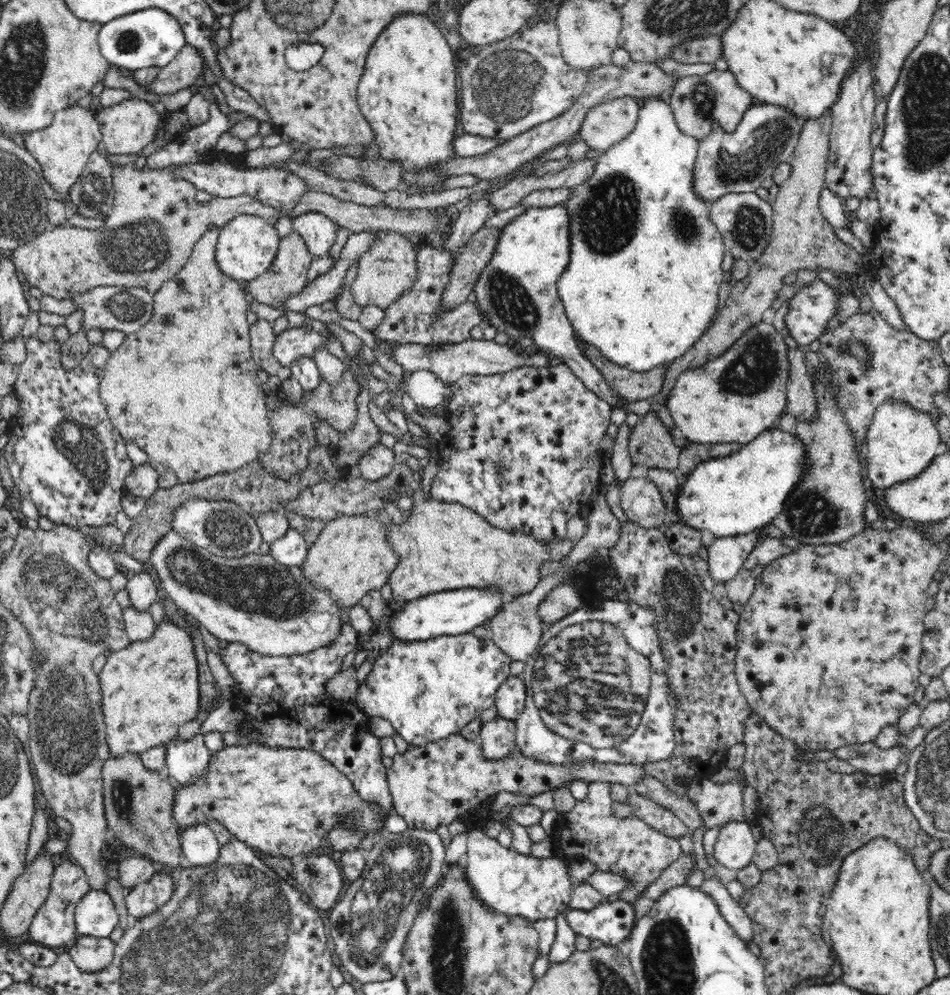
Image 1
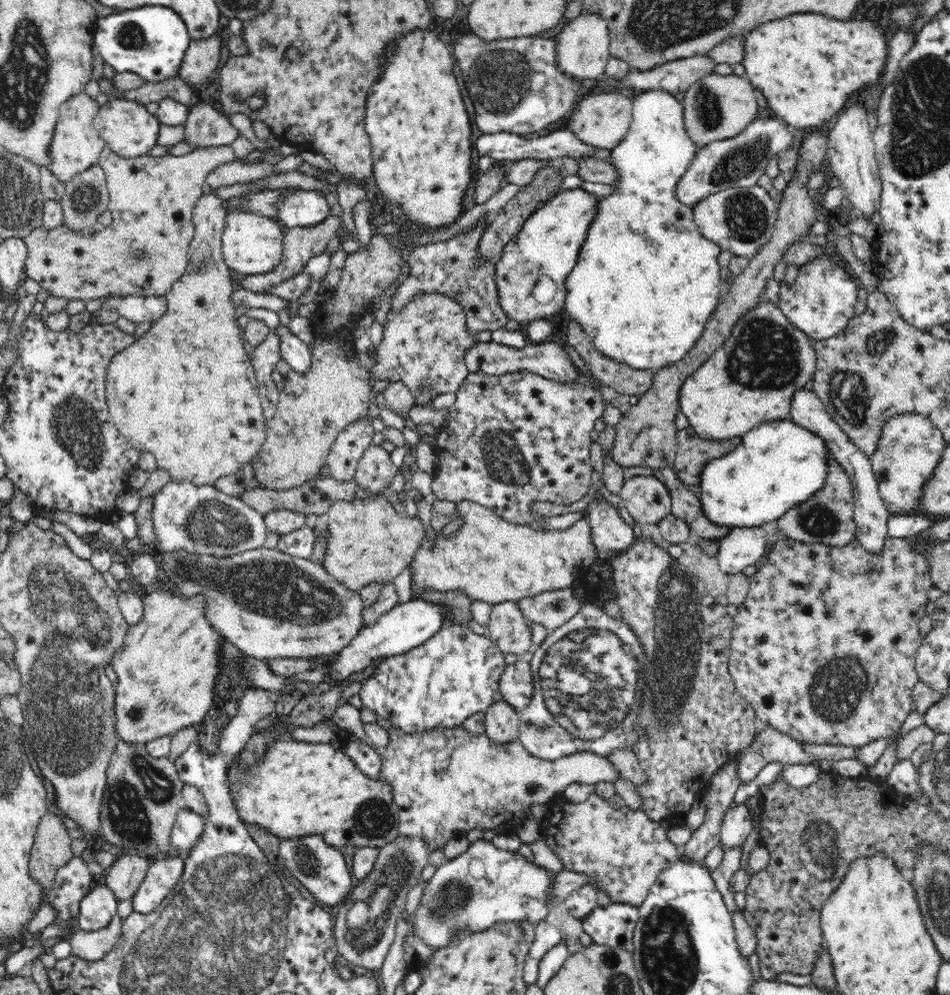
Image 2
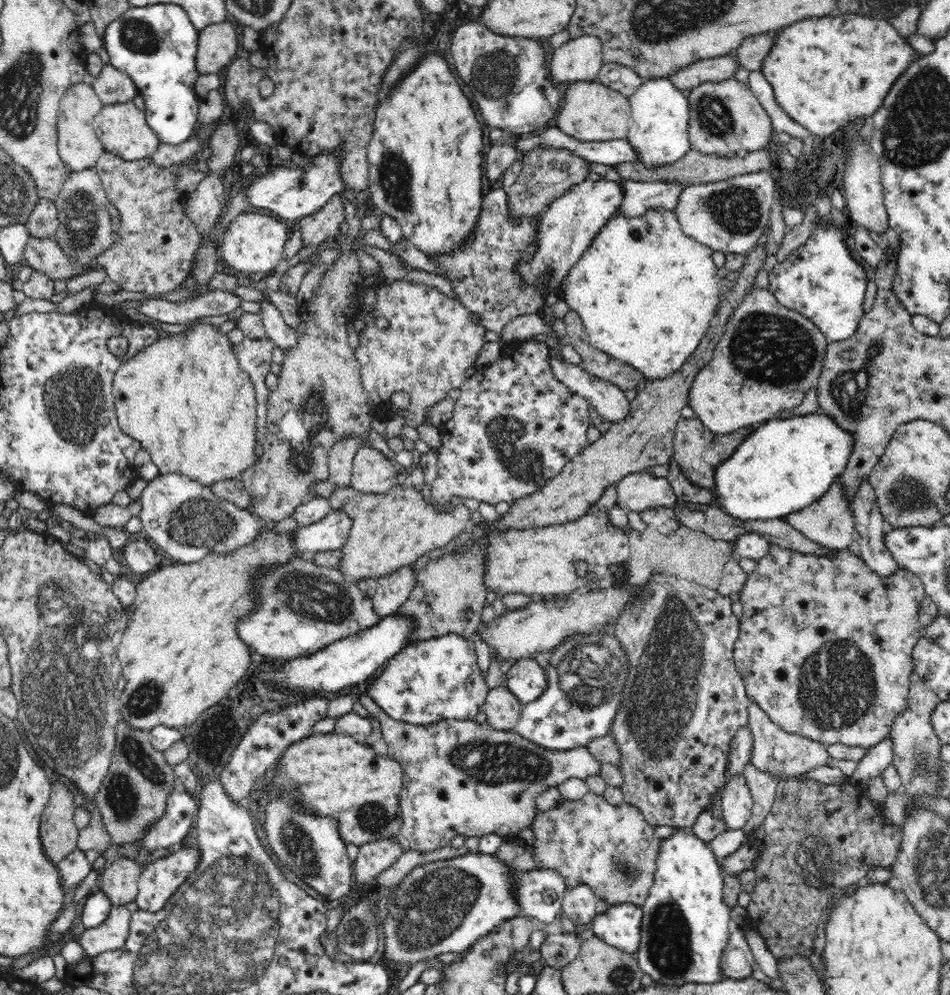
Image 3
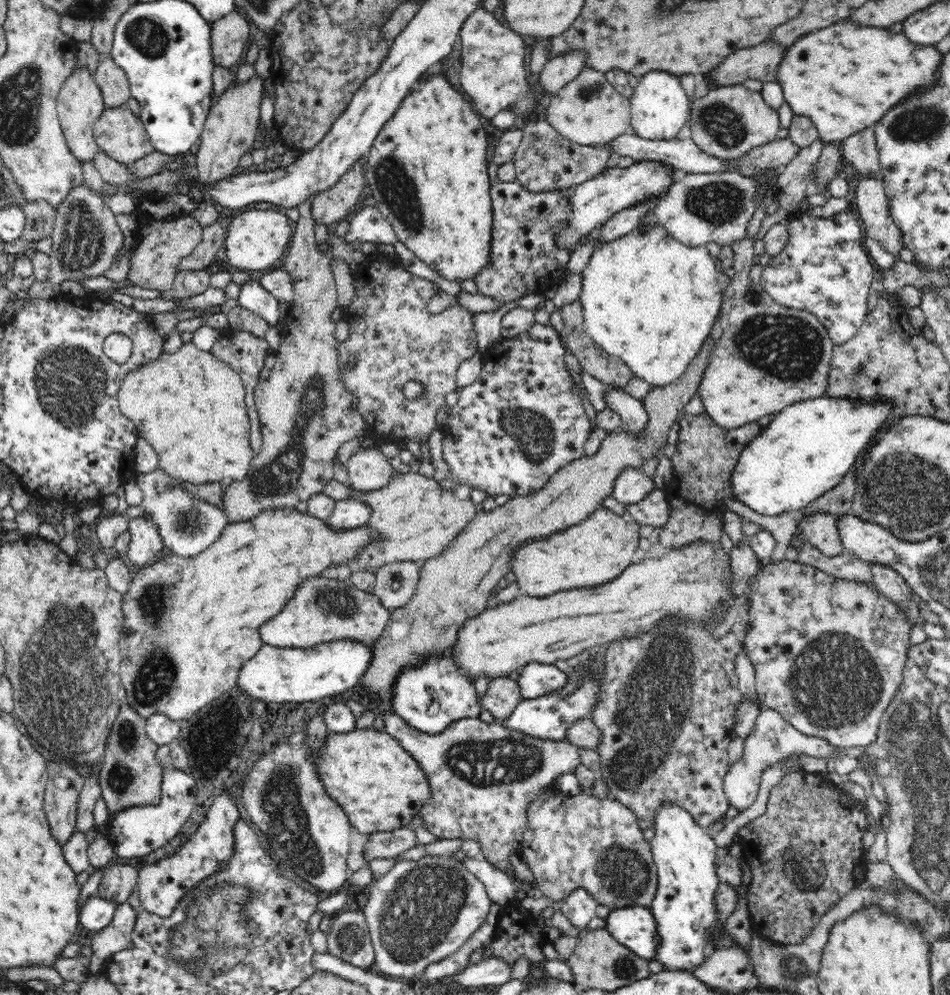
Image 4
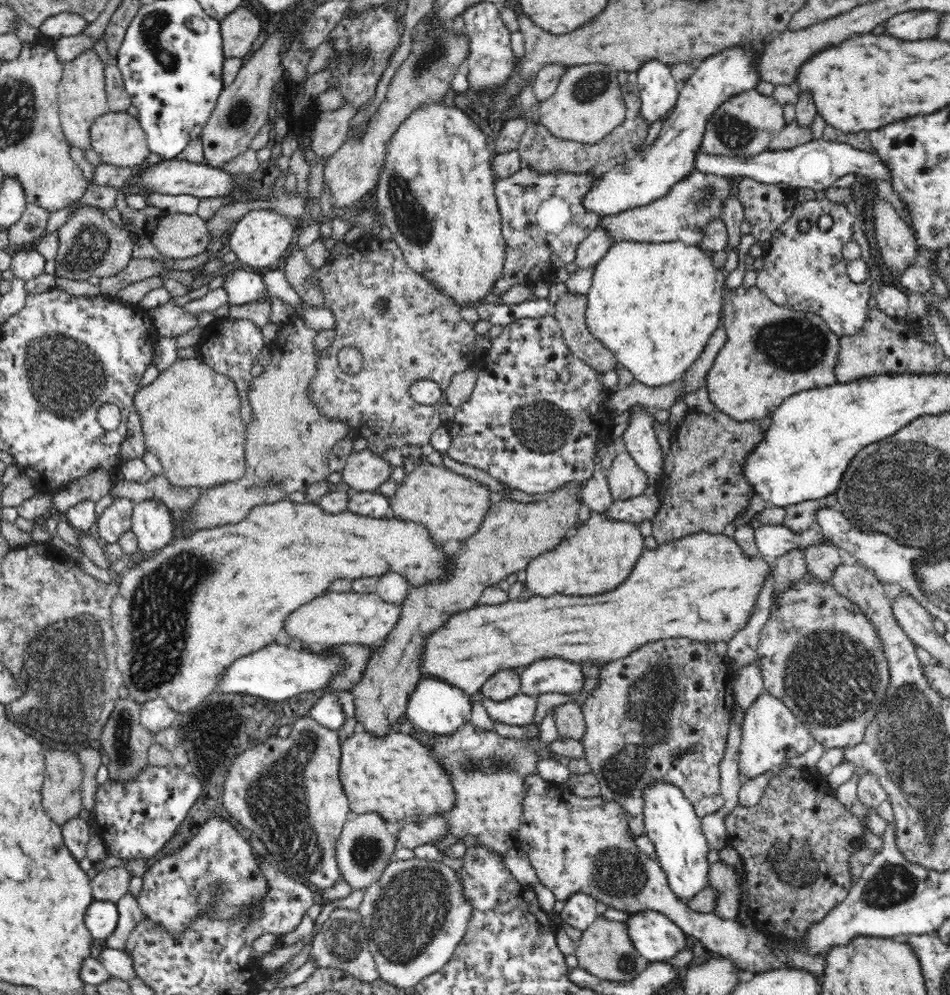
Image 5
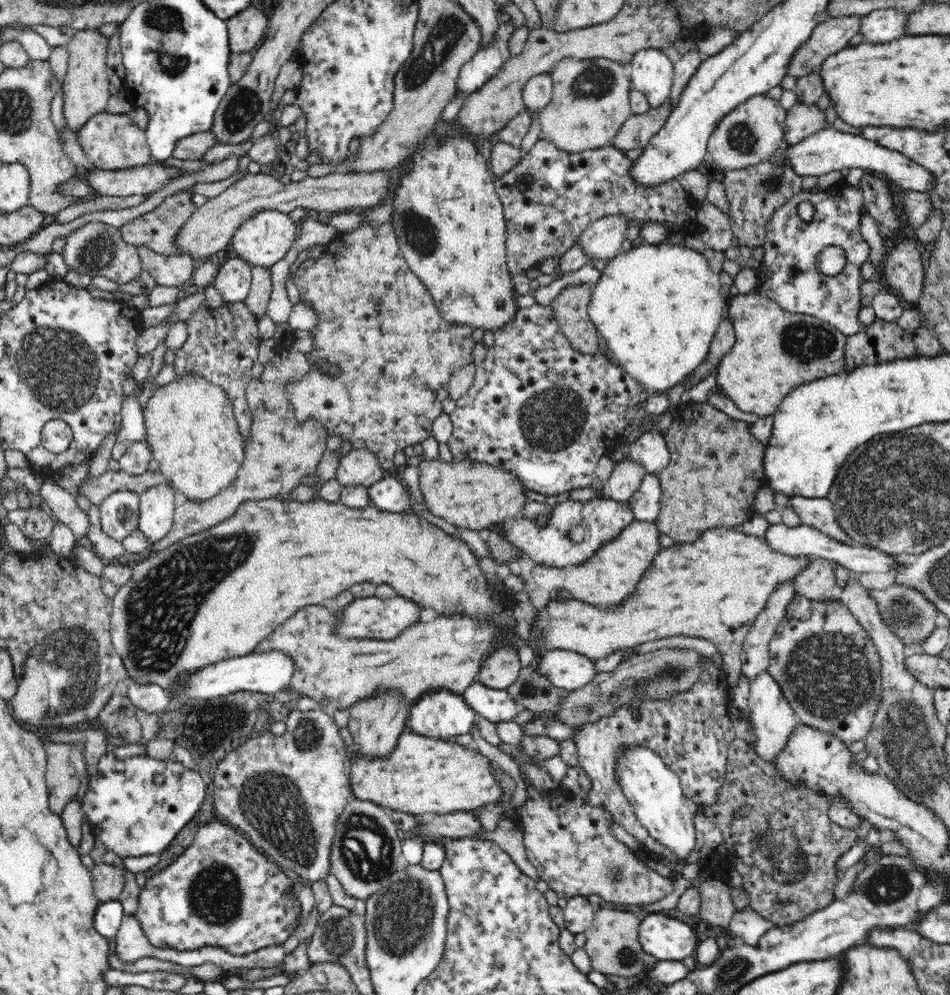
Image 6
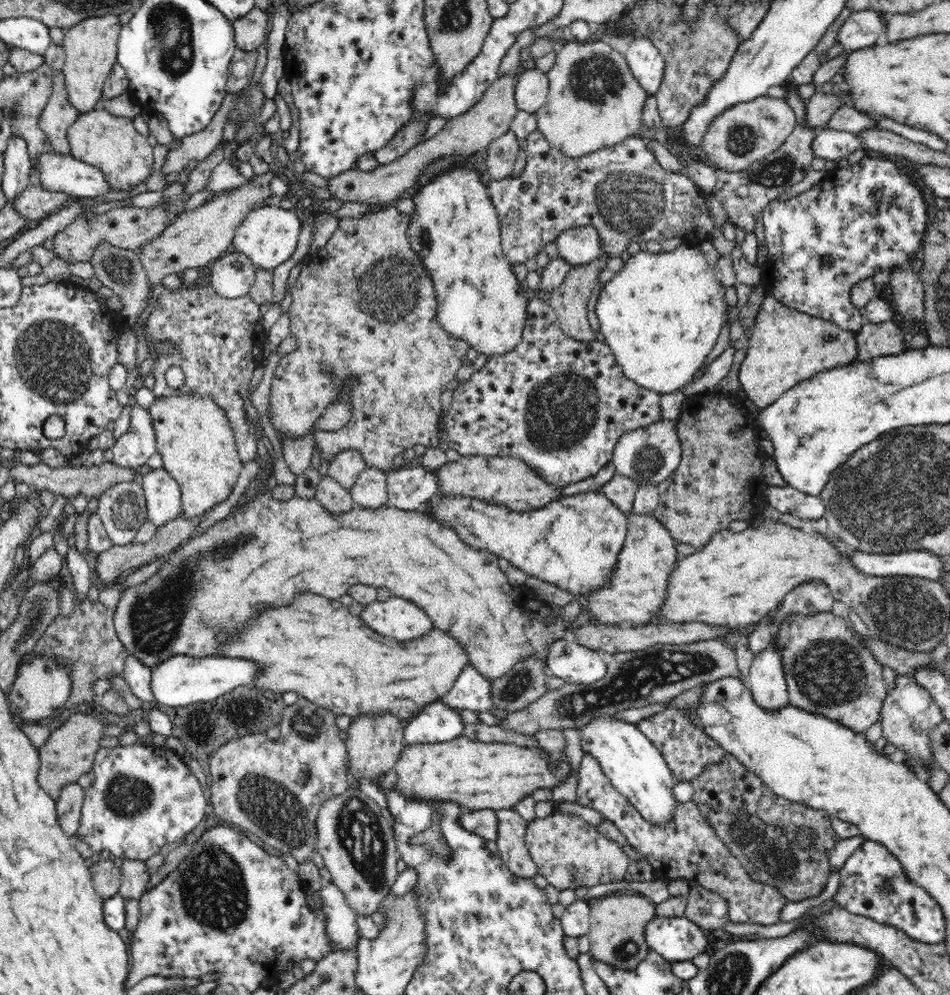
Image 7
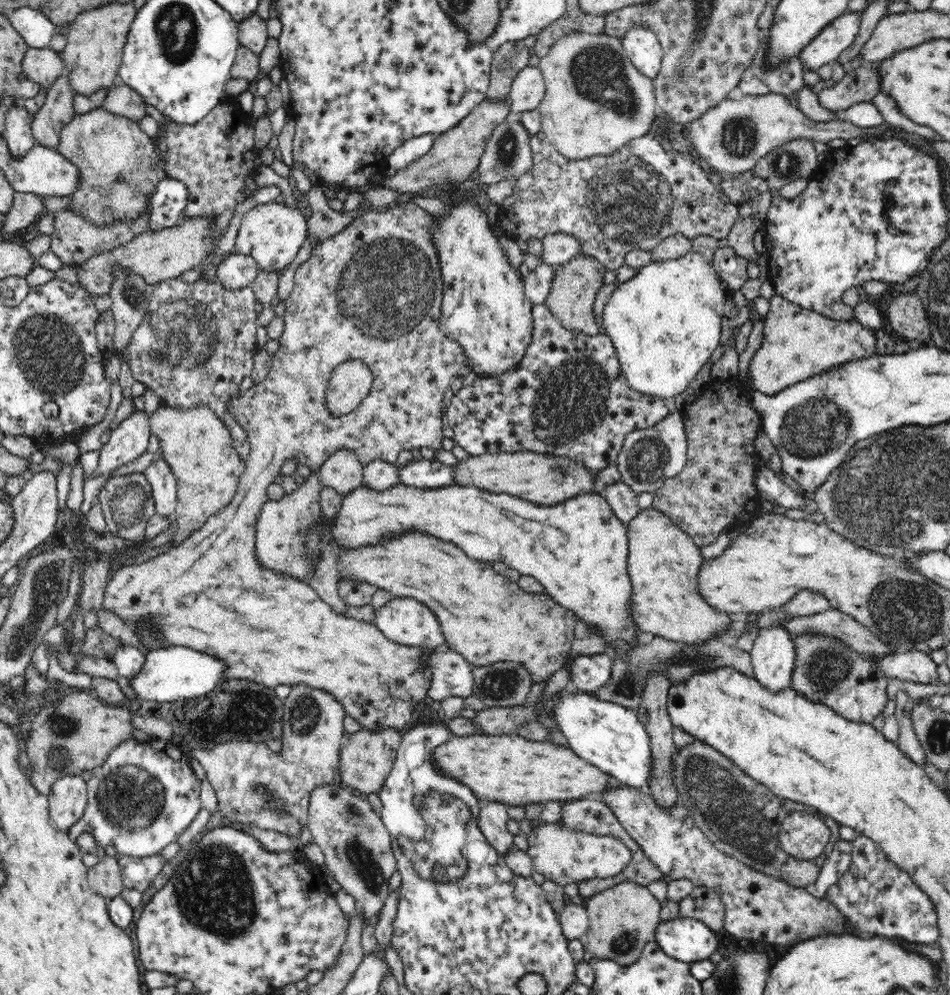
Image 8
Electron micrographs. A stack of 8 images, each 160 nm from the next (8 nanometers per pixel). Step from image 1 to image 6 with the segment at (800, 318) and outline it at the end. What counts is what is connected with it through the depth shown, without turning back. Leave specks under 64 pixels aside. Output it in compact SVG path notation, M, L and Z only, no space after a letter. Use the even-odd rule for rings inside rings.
M865 173L861 179L858 188L853 188L844 182L840 186L840 196L826 196L824 193L814 193L812 200L812 191L801 190L796 196L793 196L776 214L768 221L766 225L765 243L763 244L763 259L757 271L757 288L760 293L766 296L769 300L776 301L782 309L796 314L808 314L819 318L820 320L830 323L836 327L842 334L847 337L856 334L862 326L862 322L858 319L858 313L861 308L861 284L863 282L860 276L860 266L868 260L868 252L870 246L860 235L860 211L862 208L868 210L868 214L875 218L881 237L884 240L892 240L894 236L900 234L898 230L902 230L902 220L900 216L894 212L892 202L892 190L885 180L880 176L872 173ZM801 202L811 202L814 204L816 212L811 222L804 223L797 215L797 205ZM827 246L837 246L846 251L847 261L840 274L824 274L817 265L817 258L821 250Z

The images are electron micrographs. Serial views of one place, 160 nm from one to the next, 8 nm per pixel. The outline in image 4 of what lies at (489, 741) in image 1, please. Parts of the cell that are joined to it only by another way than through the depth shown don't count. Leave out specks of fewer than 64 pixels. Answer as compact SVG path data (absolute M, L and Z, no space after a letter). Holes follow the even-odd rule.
M507 677L492 678L488 691L481 698L482 707L488 710L495 722L504 722L522 700L519 685Z

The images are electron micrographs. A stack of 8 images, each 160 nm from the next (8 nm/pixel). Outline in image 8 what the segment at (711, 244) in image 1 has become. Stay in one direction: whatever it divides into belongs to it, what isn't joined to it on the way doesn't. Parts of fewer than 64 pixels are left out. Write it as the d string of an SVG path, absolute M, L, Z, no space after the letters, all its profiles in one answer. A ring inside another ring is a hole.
M632 27L621 40L632 65L648 79L654 80L660 74L663 50L657 34L644 27ZM692 250L688 252L688 254L682 254L680 258L674 258L672 260L660 260L660 262L658 262L652 259L647 265L636 270L634 276L618 284L609 297L610 299L606 302L602 311L602 326L605 328L605 334L610 337L614 345L620 368L628 384L642 394L657 396L658 398L672 398L672 396L678 396L678 394L686 390L686 386L694 380L696 374L698 374L698 372L702 370L702 366L710 360L712 352L714 352L720 344L720 330L722 330L723 319L722 312L724 312L724 305L729 298L729 290L724 286L711 263L700 253Z

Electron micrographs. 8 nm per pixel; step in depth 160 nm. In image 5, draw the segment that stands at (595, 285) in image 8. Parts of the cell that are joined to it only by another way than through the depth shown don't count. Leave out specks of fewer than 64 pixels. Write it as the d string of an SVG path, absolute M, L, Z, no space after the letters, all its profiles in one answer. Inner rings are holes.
M568 292L561 293L553 304L552 315L561 326L565 346L598 373L616 372L620 366L616 357L588 330L585 321L586 307L586 295Z

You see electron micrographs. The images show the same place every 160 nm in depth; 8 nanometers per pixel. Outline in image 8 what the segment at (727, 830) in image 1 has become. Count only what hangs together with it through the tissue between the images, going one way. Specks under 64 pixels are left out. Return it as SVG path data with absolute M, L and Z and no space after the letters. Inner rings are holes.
M784 627L761 628L751 655L753 677L773 694L791 687L794 670L792 634Z

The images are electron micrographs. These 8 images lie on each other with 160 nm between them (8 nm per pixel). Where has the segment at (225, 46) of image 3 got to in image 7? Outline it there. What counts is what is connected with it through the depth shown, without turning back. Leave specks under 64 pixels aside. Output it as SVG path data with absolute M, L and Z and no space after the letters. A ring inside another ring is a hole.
M255 6L248 14L232 21L236 47L243 51L251 51L262 46L267 38L270 17L267 10Z

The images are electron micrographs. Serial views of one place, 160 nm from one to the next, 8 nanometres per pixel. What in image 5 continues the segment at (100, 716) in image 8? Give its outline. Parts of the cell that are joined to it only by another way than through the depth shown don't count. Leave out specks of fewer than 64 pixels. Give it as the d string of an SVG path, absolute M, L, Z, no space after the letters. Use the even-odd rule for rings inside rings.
M46 750L45 761L41 803L46 814L61 828L83 809L83 764L78 756L62 750Z

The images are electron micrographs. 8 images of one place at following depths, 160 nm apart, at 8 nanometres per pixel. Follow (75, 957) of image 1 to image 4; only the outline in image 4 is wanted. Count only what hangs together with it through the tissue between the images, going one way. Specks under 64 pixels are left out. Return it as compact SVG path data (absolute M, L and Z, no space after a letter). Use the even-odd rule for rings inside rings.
M130 904L116 905L110 925L102 931L96 931L90 938L92 954L89 957L89 969L91 974L98 974L108 958L130 946L136 918L137 913Z

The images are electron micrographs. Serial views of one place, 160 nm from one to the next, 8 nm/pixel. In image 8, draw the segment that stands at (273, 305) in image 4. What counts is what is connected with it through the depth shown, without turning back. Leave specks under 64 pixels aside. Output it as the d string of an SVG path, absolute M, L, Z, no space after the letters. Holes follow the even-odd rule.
M232 252L216 266L214 280L228 291L249 287L260 270L258 263L248 255Z

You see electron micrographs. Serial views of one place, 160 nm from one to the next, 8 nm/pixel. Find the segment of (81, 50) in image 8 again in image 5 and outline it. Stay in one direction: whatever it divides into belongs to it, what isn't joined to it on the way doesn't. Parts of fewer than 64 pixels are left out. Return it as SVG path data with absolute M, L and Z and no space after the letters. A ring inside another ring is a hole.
M94 49L84 51L78 58L68 60L58 87L59 119L70 146L86 152L92 149L90 129L99 116L110 112L106 94L104 64Z

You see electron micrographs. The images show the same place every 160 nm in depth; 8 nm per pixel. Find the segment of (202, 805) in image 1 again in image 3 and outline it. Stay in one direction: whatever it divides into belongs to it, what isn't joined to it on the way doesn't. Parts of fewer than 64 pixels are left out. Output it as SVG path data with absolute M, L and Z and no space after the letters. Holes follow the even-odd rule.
M339 731L312 734L288 746L272 769L271 782L266 782L260 790L270 799L288 795L288 805L306 815L332 817L346 844L362 846L391 839L402 826L399 797L402 767L388 755L375 754L358 737Z

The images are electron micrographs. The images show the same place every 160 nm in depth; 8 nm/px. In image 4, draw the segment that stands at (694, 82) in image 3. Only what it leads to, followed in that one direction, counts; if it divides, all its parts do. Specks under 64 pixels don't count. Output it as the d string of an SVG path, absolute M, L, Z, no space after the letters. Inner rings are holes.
M765 41L759 45L728 54L725 60L708 73L704 79L711 86L742 85L746 79L772 82L777 79L777 69L783 60L786 47Z

